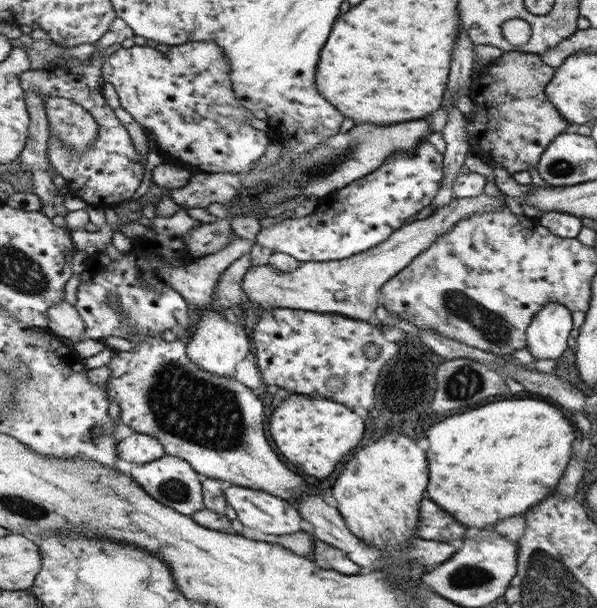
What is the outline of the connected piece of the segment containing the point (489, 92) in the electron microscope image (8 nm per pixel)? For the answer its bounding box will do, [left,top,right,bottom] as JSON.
[465,51,570,176]

